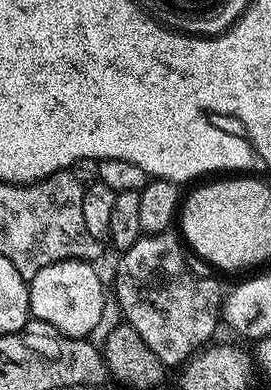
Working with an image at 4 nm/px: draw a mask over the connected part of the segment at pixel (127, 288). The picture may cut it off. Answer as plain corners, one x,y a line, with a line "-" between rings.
174,231
153,232
139,237
129,250
118,257
119,269
115,272
115,296
119,299
122,319
145,338
145,346
161,358
164,366
182,366
200,351
212,339
215,327
221,324
221,309
225,299
225,288
207,276
198,276
191,272
187,260
183,257
185,244

